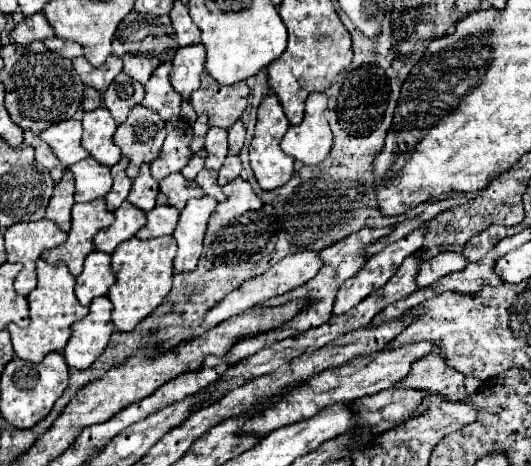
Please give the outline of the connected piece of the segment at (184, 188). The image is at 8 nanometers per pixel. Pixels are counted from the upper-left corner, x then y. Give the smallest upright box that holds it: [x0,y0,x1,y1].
[160,173,204,211]

